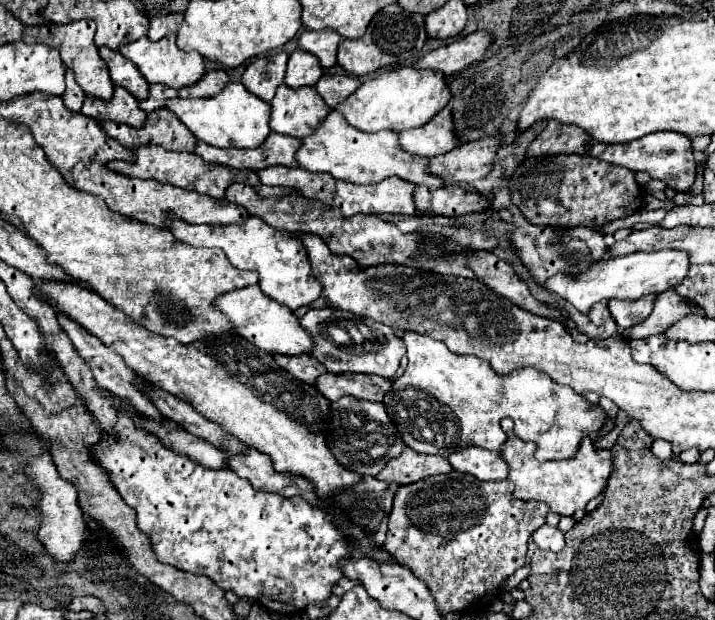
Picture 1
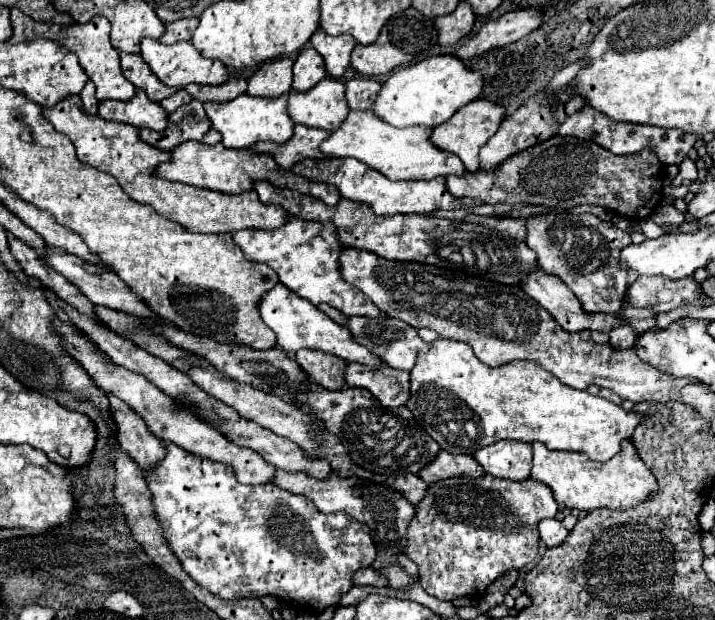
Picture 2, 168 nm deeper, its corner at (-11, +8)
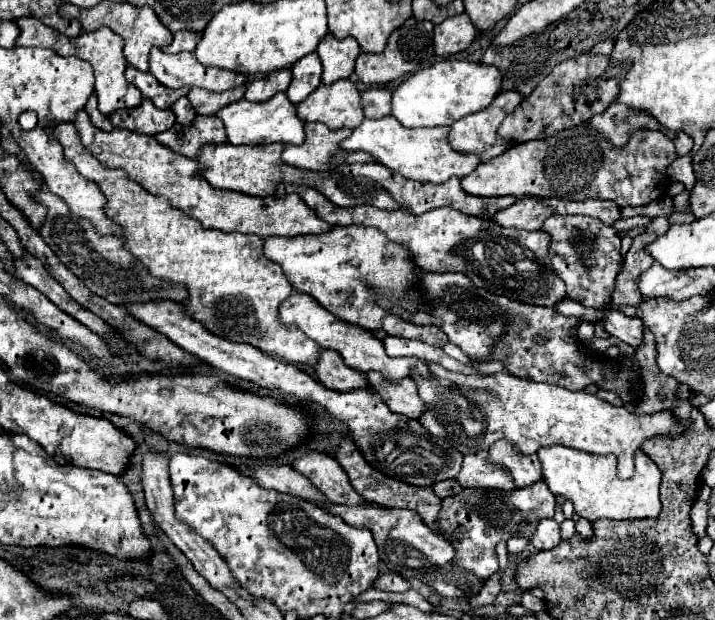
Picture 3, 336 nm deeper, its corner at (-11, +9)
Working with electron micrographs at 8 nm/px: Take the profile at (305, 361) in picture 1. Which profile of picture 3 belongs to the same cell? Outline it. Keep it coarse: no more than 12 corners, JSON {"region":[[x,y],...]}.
{"region":[[322,351],[318,381],[334,391],[368,387],[364,373],[344,365],[340,353]]}

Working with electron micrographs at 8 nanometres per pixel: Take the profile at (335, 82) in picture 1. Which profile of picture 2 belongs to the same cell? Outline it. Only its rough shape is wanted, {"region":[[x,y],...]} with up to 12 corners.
{"region":[[372,78],[346,82],[352,110],[372,110],[380,82]]}

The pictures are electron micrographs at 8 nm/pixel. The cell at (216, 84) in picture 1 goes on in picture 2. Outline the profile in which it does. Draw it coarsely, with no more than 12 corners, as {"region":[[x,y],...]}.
{"region":[[246,80],[224,86],[188,84],[186,92],[200,102],[230,102],[246,92]]}

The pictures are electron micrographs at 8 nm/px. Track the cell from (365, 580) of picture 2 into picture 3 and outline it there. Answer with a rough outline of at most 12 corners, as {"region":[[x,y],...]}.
{"region":[[384,573],[374,587],[408,591],[410,583],[398,573]]}

